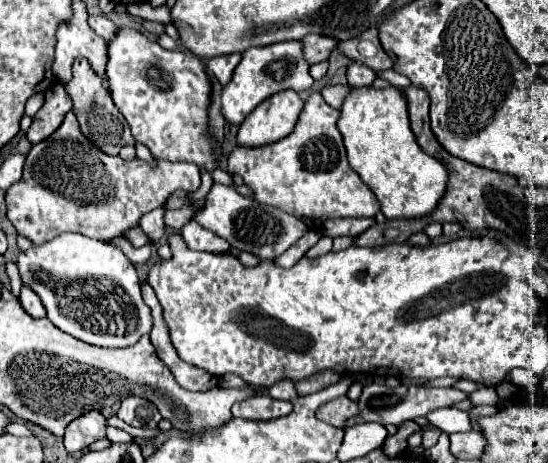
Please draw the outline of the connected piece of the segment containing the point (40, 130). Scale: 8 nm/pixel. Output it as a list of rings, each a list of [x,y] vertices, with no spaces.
[[[55,82],[55,86],[51,86],[51,90],[45,92],[45,102],[41,110],[35,114],[31,128],[27,130],[29,142],[37,144],[47,136],[51,136],[69,110],[71,110],[71,98],[67,98],[61,82]]]

